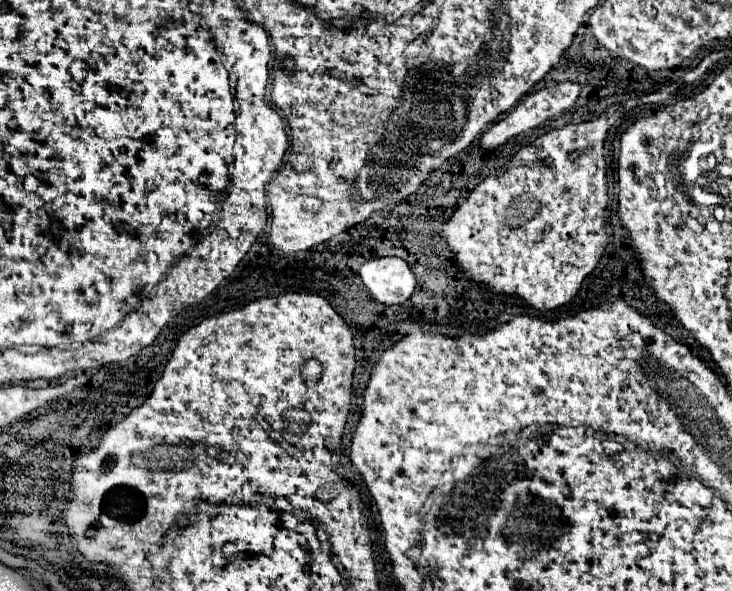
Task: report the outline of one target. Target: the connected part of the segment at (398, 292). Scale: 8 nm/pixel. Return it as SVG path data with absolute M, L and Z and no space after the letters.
M395 256L369 260L361 266L359 276L371 296L383 304L403 304L411 298L417 278L413 268Z

